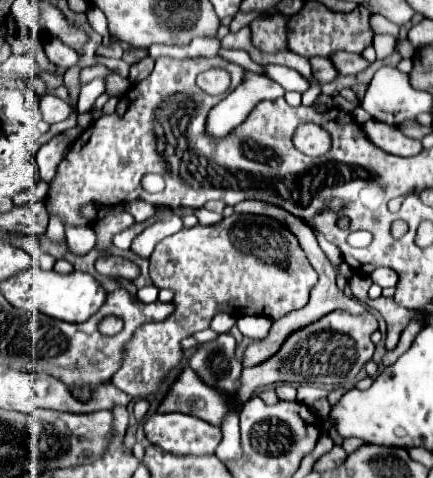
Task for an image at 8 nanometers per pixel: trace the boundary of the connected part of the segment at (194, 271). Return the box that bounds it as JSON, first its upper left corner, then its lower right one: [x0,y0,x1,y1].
[112,214,318,398]

